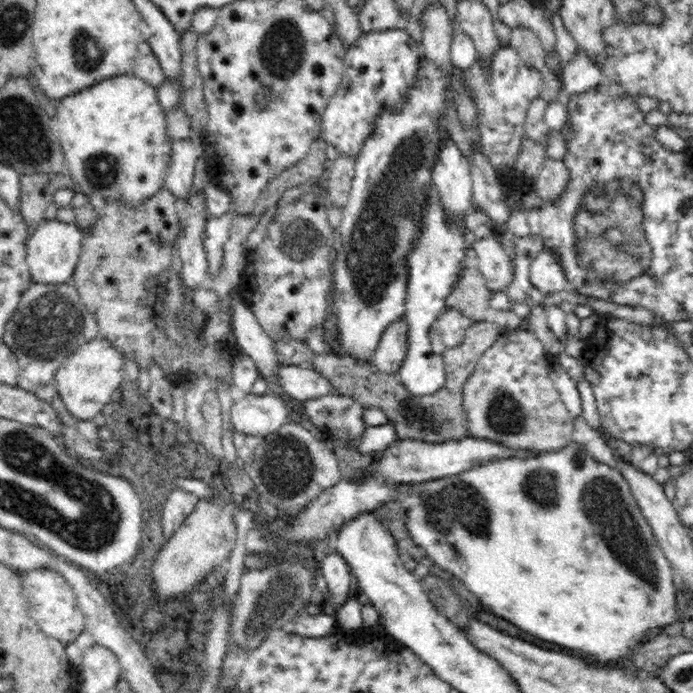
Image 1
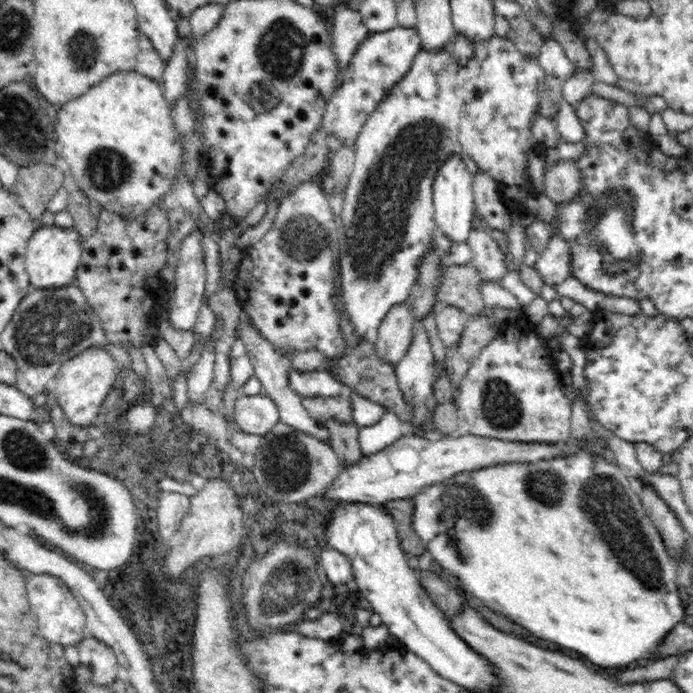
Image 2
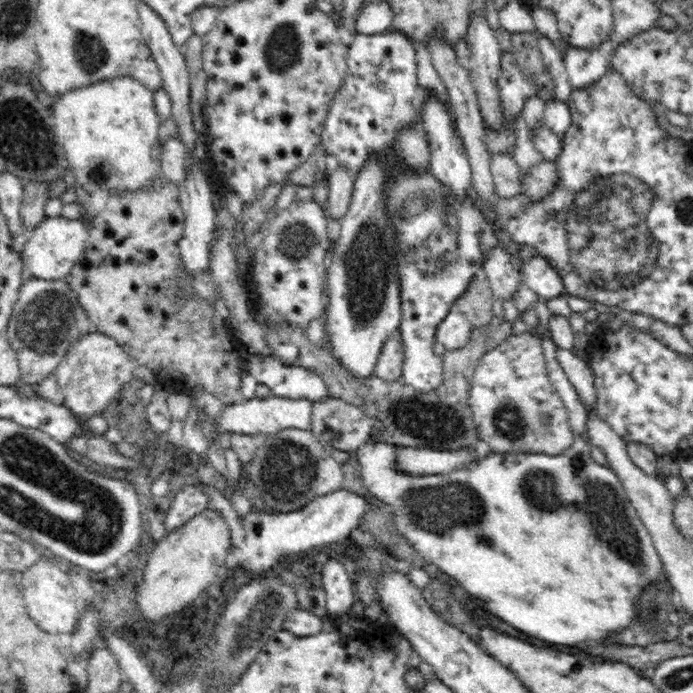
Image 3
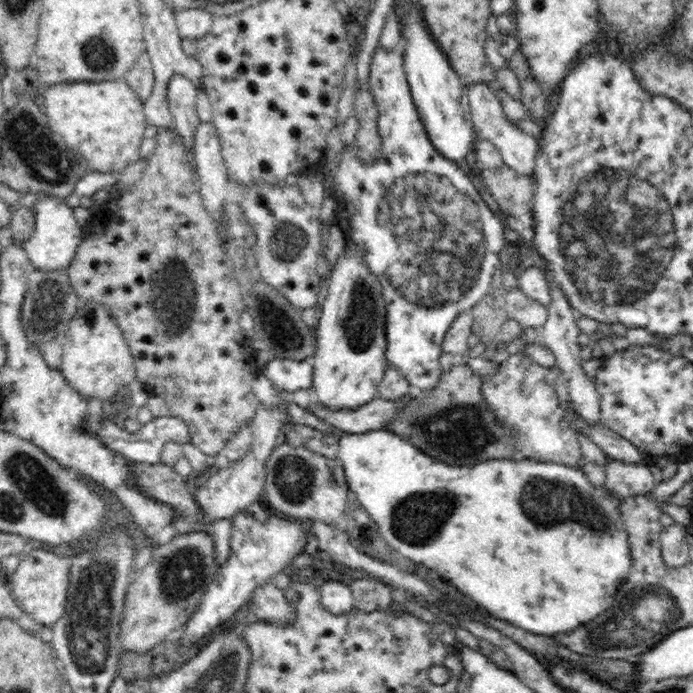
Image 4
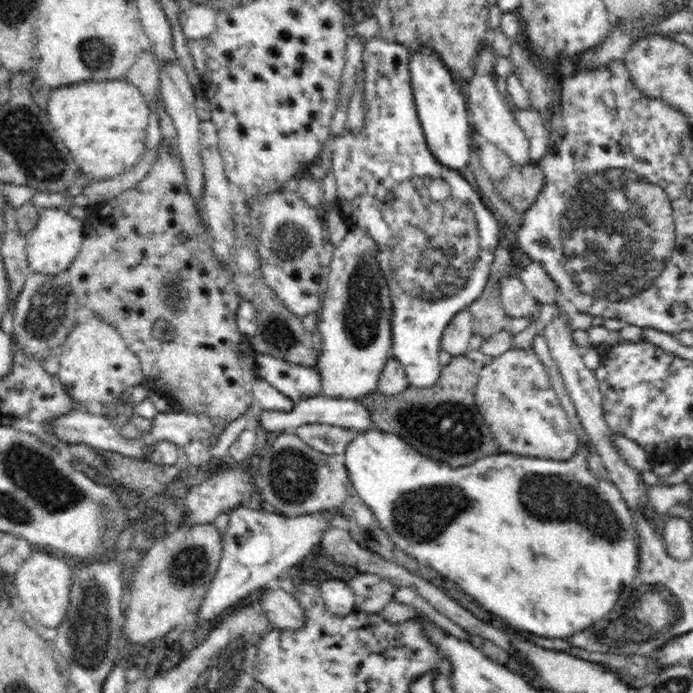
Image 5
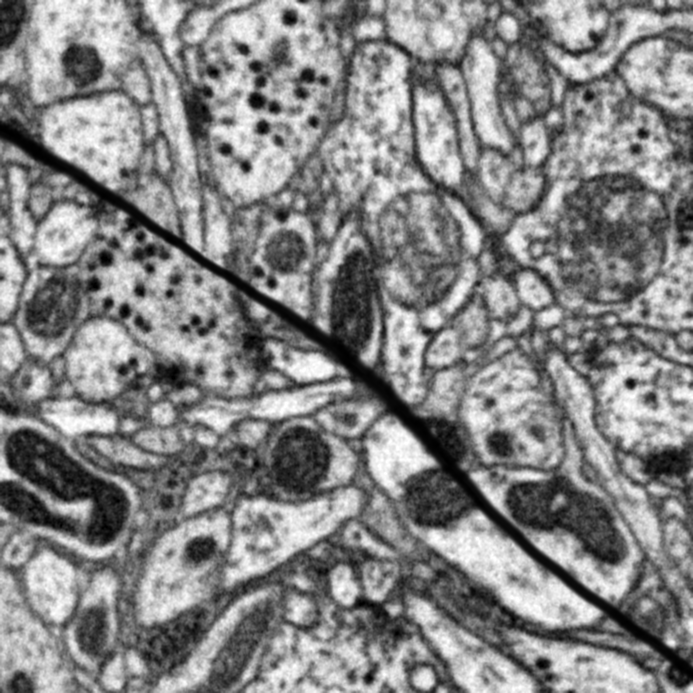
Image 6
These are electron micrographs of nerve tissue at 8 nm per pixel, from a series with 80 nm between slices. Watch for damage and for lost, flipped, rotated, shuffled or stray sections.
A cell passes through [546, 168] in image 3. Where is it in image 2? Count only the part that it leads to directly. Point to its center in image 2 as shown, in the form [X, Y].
[562, 182]

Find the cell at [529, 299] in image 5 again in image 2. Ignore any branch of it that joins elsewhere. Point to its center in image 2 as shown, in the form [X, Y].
[491, 263]

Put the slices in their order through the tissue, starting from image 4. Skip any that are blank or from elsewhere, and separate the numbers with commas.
4, 5, 6, 3, 1, 2

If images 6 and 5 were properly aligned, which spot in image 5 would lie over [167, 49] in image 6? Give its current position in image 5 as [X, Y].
[174, 40]

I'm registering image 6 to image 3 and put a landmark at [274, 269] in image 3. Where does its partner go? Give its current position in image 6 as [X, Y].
[265, 280]

